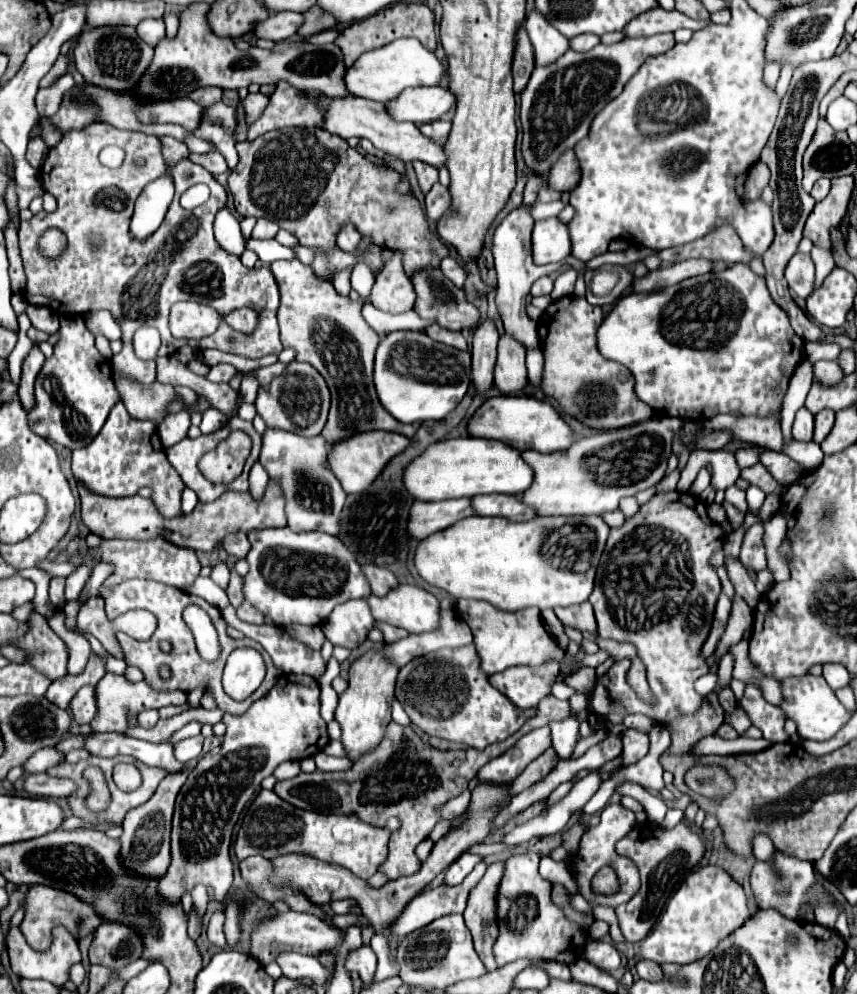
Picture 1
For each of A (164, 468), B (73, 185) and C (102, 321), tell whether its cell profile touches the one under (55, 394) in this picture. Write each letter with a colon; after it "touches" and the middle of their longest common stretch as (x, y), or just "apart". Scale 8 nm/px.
A: touches (99, 431)
B: touches (71, 313)
C: touches (87, 327)

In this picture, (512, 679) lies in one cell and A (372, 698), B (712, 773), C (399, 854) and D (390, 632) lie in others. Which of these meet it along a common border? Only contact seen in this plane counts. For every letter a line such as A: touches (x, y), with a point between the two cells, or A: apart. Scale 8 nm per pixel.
A: apart
B: apart
C: touches (541, 699)
D: apart

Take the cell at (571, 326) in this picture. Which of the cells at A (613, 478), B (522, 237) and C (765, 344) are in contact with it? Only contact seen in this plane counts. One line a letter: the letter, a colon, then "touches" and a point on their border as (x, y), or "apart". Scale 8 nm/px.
A: touches (627, 425)
B: touches (537, 334)
C: touches (622, 365)

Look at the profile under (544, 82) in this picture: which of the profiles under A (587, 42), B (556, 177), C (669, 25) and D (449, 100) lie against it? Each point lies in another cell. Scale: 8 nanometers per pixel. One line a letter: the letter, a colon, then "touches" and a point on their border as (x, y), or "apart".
A: touches (586, 50)
B: touches (551, 169)
C: touches (649, 35)
D: apart

